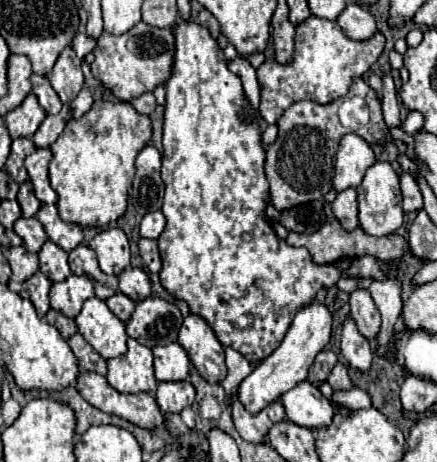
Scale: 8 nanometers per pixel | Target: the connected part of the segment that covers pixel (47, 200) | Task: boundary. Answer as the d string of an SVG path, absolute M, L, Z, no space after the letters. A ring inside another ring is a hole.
M36 148L34 154L26 156L24 166L28 170L30 182L34 186L34 194L42 204L56 204L58 194L52 190L50 180L48 180L48 164L52 160L50 148Z

